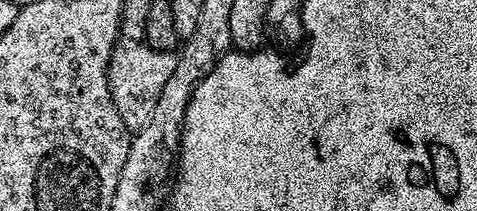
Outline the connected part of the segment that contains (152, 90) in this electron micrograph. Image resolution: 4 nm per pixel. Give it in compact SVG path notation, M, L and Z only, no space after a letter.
M117 40L108 64L108 86L114 107L118 107L118 115L122 115L122 123L126 123L128 130L141 129L150 119L158 95L162 95L162 87L166 87L166 79L174 75L176 59L175 52L160 53L144 41Z

